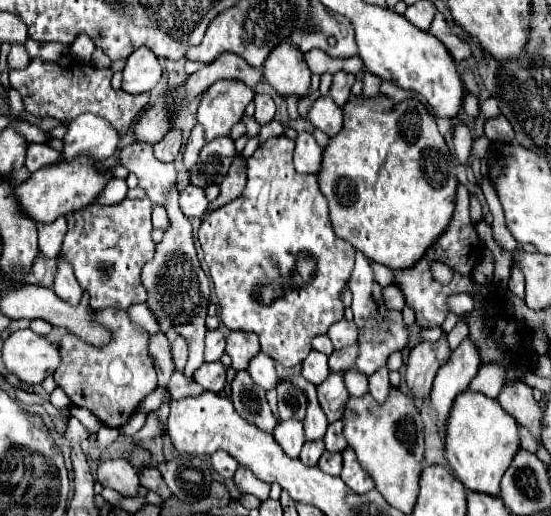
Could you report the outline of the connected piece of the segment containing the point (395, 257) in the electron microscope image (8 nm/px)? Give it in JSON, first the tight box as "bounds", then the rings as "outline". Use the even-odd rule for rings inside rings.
{"bounds":[319,95,457,271],"outline":[[[357,95],[347,101],[343,113],[343,129],[339,135],[331,137],[323,153],[323,171],[319,171],[319,187],[329,201],[335,233],[341,239],[347,239],[369,261],[381,263],[393,271],[407,269],[439,239],[453,215],[457,177],[451,169],[447,143],[439,133],[435,119],[417,99],[395,105],[387,97],[365,99],[363,95]]]}

